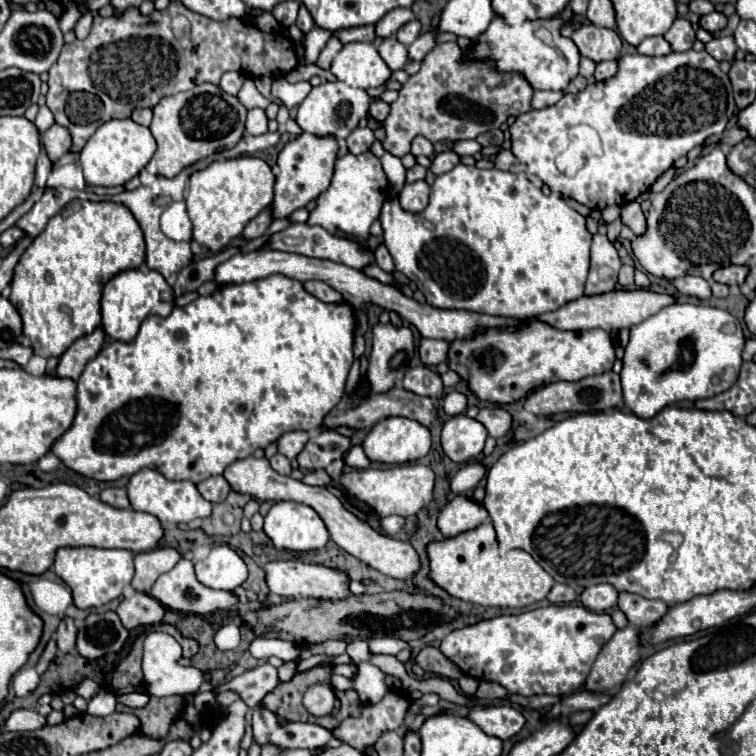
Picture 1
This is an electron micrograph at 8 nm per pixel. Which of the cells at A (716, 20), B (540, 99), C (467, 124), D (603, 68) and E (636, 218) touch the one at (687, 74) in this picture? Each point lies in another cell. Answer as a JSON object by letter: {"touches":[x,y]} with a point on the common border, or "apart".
{"A":"apart","B":{"touches":[550,105]},"C":{"touches":[523,113]},"D":{"touches":[613,75]},"E":{"touches":[627,203]}}

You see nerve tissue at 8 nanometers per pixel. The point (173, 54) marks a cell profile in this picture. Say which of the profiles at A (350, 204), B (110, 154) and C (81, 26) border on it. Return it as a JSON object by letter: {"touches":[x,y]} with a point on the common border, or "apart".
{"A":"apart","B":{"touches":[101,125]},"C":{"touches":[90,30]}}

